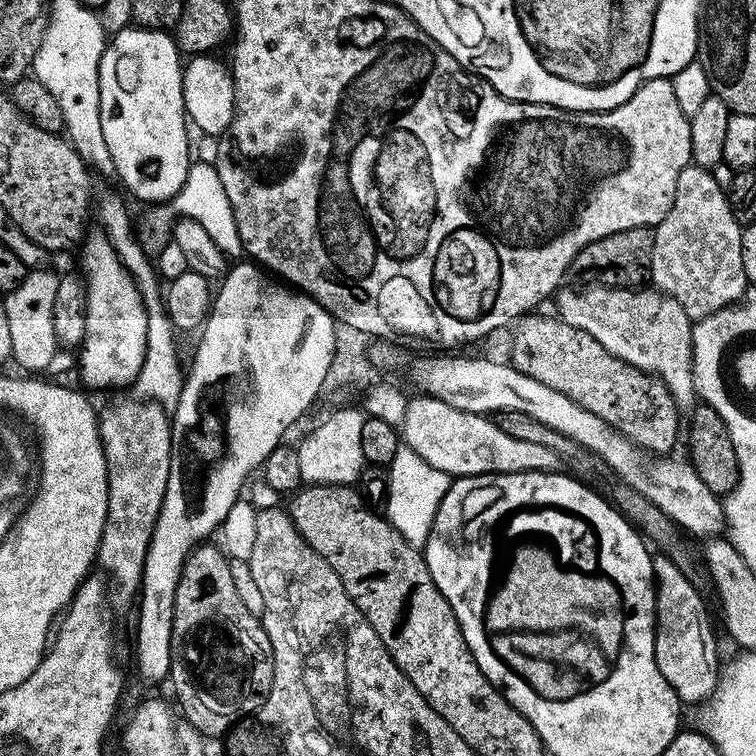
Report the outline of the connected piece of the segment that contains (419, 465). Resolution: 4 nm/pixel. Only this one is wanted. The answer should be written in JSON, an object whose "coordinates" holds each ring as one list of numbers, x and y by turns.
{"coordinates":[[402,444,388,465,388,496,386,499,386,519,402,534,407,544,423,549,432,529,438,506,446,494,450,477,444,471,436,470,418,454]]}

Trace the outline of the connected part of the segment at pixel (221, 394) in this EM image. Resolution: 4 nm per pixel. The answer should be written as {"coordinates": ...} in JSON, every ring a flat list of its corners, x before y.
{"coordinates":[[233,263,227,269,223,279,219,281,220,292,218,288,208,313,208,319,204,321,202,331,199,333,199,336,201,335,200,345,196,348,196,357,192,360,192,369,189,372,187,369,186,375,183,377,180,386,180,397,170,416,170,427,172,430,170,478,166,482,164,501,160,507,156,525,148,543,148,550,144,559,144,569,142,570,142,578,140,579,138,589,140,613,136,616,136,668,140,671,140,676,144,680,160,680,168,676,170,662,172,661,170,642,172,641,172,627,174,626,174,594,178,590,178,578,180,577,180,571,186,562,186,558,192,553,193,548,205,543,211,537,208,536,211,532,213,535,219,529,220,523,226,518,226,514,230,514,230,506,234,506,234,502,241,499,242,493,245,491,246,485,253,475,251,472,255,468,257,471,263,465,264,459,287,437,284,435,287,434,288,427,315,402,316,395,321,395,326,372,330,367,331,358,334,356,334,326,336,321,332,319,330,313,317,300,312,299,311,296,305,296,303,292,293,290,291,287,277,282,271,275,261,271,255,263,247,263,236,265]]}

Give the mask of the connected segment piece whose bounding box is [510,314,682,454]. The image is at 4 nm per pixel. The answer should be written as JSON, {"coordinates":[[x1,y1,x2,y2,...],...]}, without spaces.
{"coordinates":[[528,314,519,321,516,333,512,336,512,357,510,363,522,374,542,382,542,386,550,386,550,390,558,390,558,394,564,394,578,406,590,410,590,414,596,414,612,428,617,428,627,440,633,440,639,448,653,454,668,454,676,444,676,434,682,428,682,418,678,413,676,403,668,387,647,374,638,374,635,368,631,368,626,362,616,360,604,347,590,334,586,334,577,328,571,328,559,318,547,320,544,316]]}

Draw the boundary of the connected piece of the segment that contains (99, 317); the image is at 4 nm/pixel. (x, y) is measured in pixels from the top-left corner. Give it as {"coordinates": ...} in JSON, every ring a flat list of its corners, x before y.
{"coordinates":[[93,232,83,241,84,253,80,256,86,330,78,352,78,373,81,382,92,388,129,387,135,385,148,349,146,300,140,297,141,289,122,266,114,246,110,246,103,232]]}

